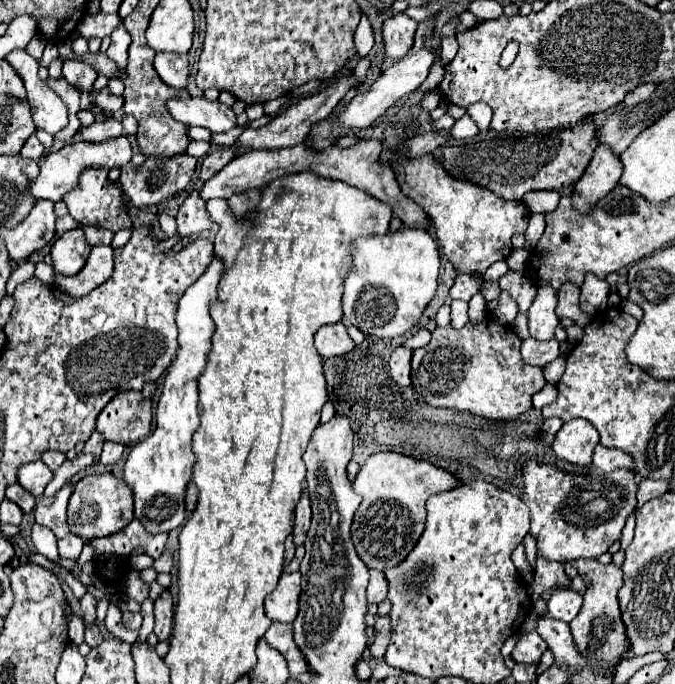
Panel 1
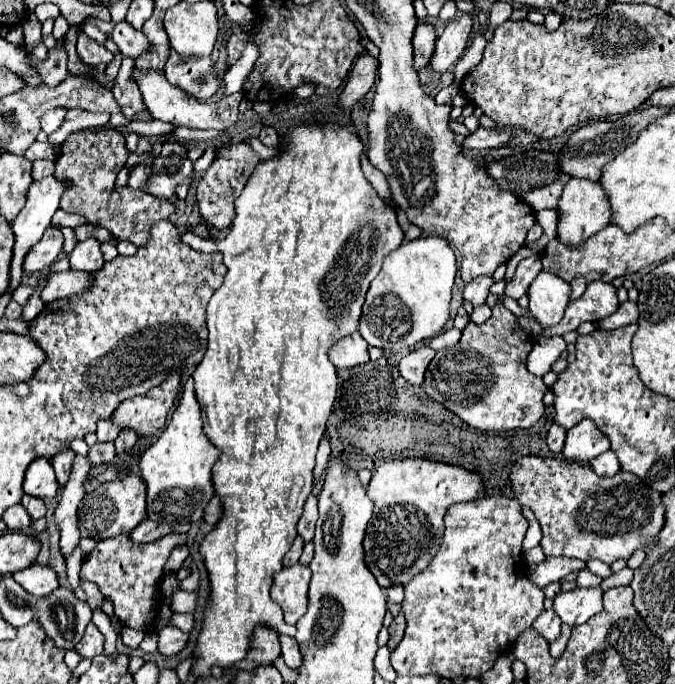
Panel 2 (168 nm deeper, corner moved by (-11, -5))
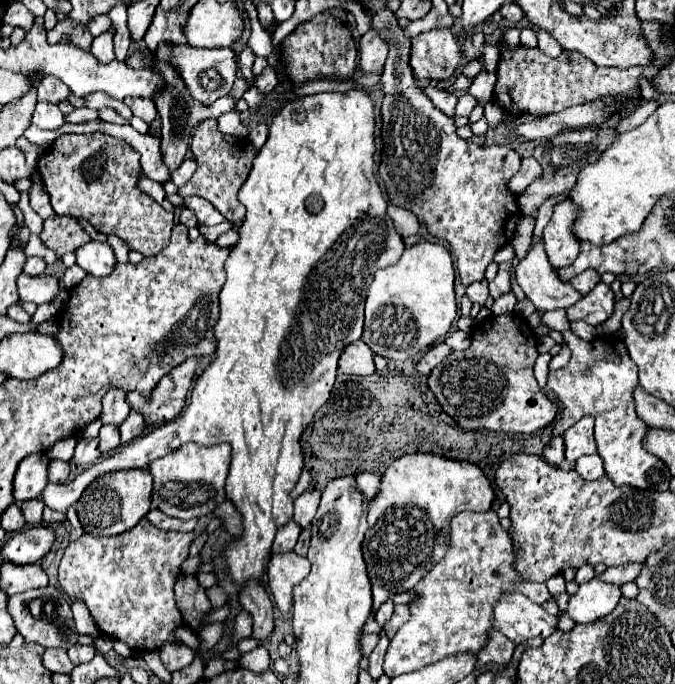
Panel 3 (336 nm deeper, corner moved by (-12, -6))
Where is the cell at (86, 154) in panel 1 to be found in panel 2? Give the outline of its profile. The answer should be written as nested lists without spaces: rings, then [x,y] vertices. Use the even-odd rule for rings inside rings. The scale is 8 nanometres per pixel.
[[[47,176],[43,180],[35,180],[27,192],[27,202],[23,206],[23,210],[15,216],[11,228],[15,232],[15,246],[13,246],[13,258],[11,258],[11,288],[7,288],[7,292],[13,292],[19,284],[21,284],[21,276],[23,276],[23,260],[27,256],[27,252],[41,240],[45,228],[51,224],[51,216],[55,214],[55,210],[59,208],[59,200],[63,196],[63,190],[67,188],[67,182],[57,180],[55,176]]]

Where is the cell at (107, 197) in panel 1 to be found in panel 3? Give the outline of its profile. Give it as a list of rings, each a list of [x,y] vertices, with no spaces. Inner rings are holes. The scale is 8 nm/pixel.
[[[64,133],[38,161],[44,189],[58,215],[86,219],[100,233],[114,233],[144,257],[160,253],[174,225],[174,213],[138,189],[140,153],[124,139],[104,133]]]

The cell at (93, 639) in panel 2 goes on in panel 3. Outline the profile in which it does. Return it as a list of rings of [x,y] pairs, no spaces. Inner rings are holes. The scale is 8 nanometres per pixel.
[[[74,645],[72,649],[68,649],[68,655],[70,655],[70,659],[72,659],[72,663],[74,665],[80,665],[80,663],[88,663],[92,657],[94,657],[94,653],[96,653],[96,649],[94,649],[94,645]]]

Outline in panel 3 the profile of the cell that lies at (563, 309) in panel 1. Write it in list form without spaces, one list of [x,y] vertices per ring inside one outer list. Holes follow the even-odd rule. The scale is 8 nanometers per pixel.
[[[588,269],[588,271],[580,273],[580,275],[576,275],[576,277],[570,281],[570,285],[572,285],[580,295],[588,295],[588,293],[596,287],[598,281],[600,281],[600,275],[598,275],[596,271]]]

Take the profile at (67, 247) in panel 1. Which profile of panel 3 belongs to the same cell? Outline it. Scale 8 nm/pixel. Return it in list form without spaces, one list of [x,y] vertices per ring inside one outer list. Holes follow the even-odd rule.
[[[88,241],[76,249],[76,263],[92,277],[106,277],[116,265],[116,257],[108,243]]]

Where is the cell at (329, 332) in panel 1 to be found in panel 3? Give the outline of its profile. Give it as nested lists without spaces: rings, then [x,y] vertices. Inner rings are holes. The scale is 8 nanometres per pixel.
[[[362,339],[350,343],[338,359],[338,369],[348,375],[372,375],[376,371],[372,349]]]

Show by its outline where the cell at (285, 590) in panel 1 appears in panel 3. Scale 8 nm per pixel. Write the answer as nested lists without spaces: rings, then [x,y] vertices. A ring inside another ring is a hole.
[[[292,553],[274,555],[268,565],[268,587],[274,591],[274,601],[280,613],[288,615],[294,605],[292,591],[310,573],[310,561],[306,557]]]

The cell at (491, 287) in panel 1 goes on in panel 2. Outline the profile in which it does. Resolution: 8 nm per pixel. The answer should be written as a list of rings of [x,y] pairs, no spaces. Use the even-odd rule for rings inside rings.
[[[503,279],[490,287],[490,293],[499,297],[493,316],[481,326],[469,322],[459,344],[439,350],[441,358],[435,358],[437,366],[427,370],[423,382],[427,396],[477,430],[531,428],[545,412],[543,394],[547,386],[525,366],[533,348],[533,336],[519,326],[517,316],[502,304],[505,286]]]

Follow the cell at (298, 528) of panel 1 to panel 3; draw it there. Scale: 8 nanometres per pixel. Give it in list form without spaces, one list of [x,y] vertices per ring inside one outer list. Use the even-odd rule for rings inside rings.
[[[320,489],[306,491],[296,499],[296,511],[294,511],[294,521],[302,529],[308,529],[312,525],[312,519],[318,511],[320,505]]]

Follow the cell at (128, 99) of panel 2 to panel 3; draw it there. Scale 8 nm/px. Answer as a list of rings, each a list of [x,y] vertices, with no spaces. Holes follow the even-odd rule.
[[[126,97],[124,103],[132,109],[134,115],[142,117],[148,125],[154,121],[154,117],[156,117],[156,105],[149,99]]]

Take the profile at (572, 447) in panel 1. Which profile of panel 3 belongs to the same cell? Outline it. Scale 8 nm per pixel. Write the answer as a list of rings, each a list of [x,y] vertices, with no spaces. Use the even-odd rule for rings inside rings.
[[[582,417],[564,433],[566,443],[566,461],[576,463],[582,455],[596,453],[594,439],[594,417]]]

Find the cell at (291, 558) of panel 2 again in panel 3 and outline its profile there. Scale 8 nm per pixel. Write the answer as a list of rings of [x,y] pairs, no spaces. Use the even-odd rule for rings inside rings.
[[[290,521],[284,527],[280,527],[280,531],[276,533],[274,547],[272,547],[274,553],[288,553],[288,551],[292,551],[294,545],[296,545],[296,541],[298,541],[298,537],[300,537],[300,531],[302,529],[294,521]]]

